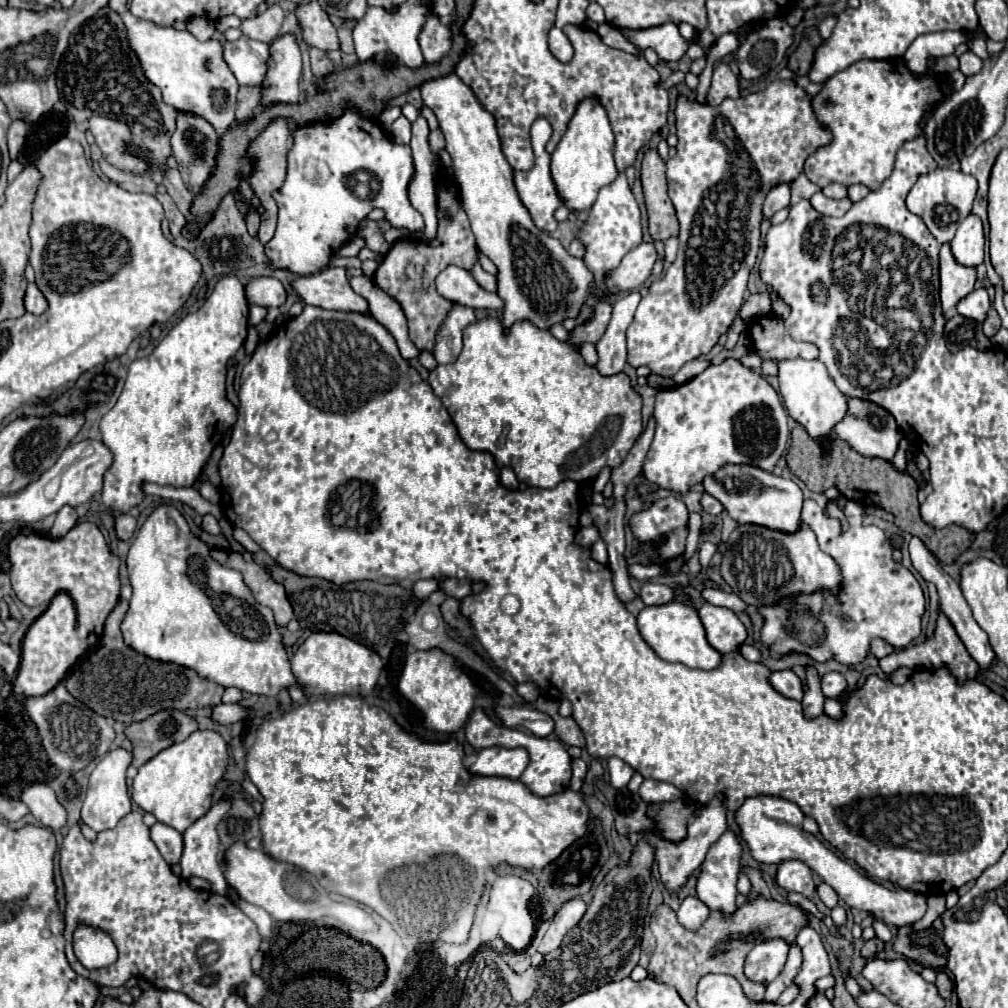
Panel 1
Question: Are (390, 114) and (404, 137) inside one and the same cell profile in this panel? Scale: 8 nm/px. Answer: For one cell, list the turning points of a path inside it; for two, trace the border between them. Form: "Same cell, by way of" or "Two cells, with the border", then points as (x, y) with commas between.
Two cells, with the border (387, 129), (401, 116)

